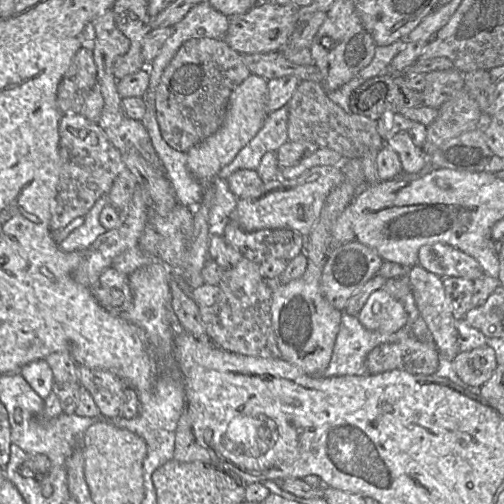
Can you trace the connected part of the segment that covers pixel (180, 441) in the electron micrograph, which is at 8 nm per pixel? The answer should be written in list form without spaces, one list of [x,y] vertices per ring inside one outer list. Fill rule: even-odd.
[[[185,410],[178,421],[175,432],[173,459],[182,463],[222,462],[215,460],[207,449],[196,442],[190,416]]]

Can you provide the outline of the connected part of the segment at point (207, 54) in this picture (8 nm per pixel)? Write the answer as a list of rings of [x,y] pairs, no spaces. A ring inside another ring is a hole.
[[[200,38],[185,42],[164,70],[155,92],[155,115],[165,142],[174,150],[187,153],[216,133],[225,119],[231,93],[250,75],[243,55],[230,48],[224,40]]]

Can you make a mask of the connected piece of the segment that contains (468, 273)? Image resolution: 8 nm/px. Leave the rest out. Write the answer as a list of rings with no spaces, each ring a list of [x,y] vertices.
[[[441,242],[422,246],[418,251],[417,265],[441,278],[458,277],[474,281],[485,274],[475,258]]]

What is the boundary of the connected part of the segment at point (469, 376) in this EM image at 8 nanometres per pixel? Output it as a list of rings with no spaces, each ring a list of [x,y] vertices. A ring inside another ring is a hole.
[[[488,345],[470,351],[460,351],[452,362],[462,383],[472,388],[484,385],[498,366],[495,351]]]

